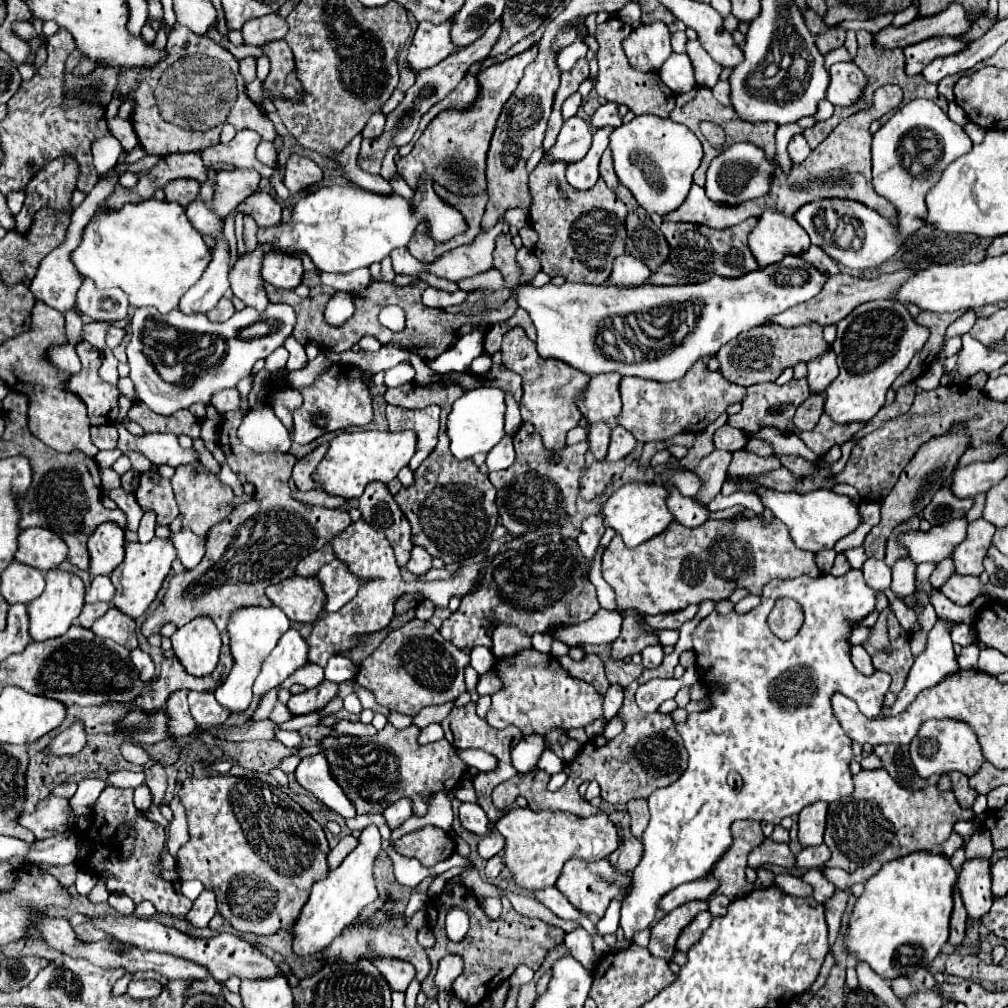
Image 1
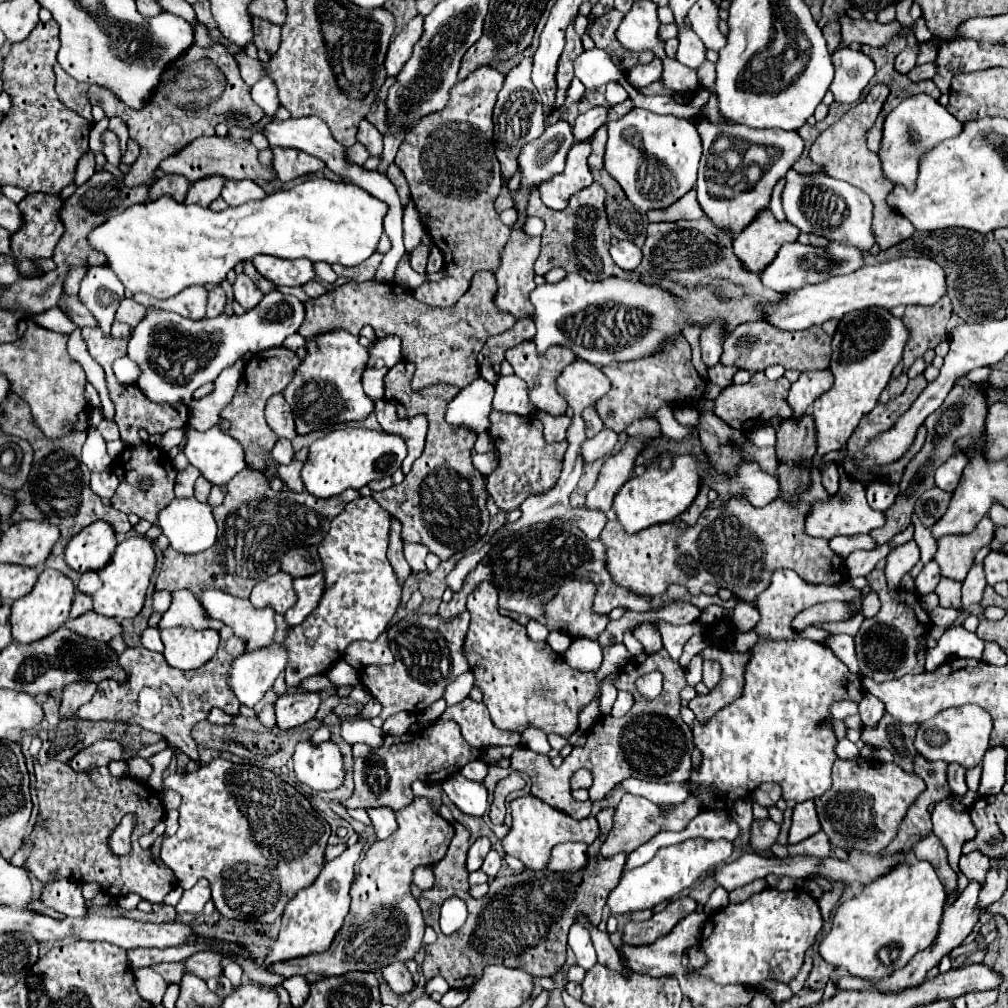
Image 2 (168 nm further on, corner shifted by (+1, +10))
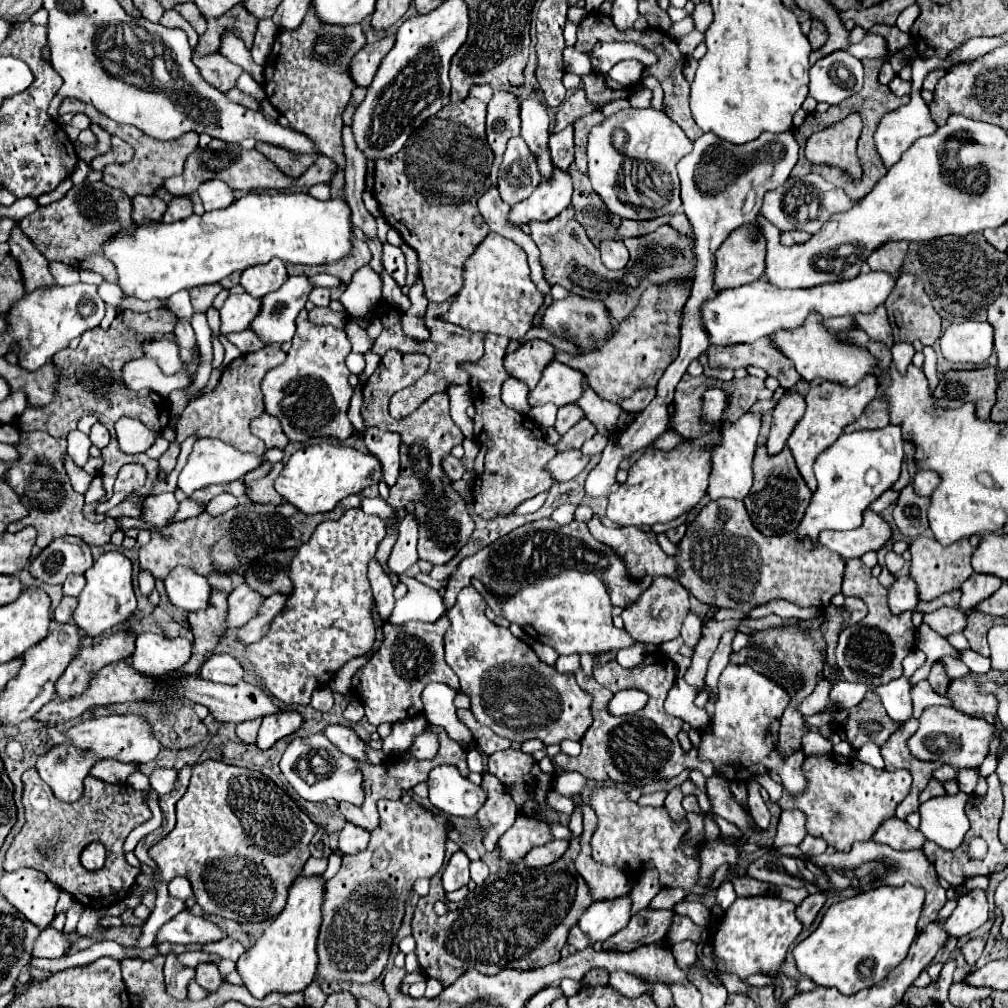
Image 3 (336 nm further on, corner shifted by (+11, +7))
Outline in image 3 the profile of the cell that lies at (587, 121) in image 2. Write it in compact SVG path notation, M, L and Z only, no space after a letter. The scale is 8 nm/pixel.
M568 125L564 131L550 135L548 147L552 163L560 169L568 169L568 165L574 161L574 127Z

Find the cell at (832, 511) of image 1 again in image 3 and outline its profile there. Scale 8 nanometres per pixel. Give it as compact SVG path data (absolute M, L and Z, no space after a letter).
M872 509L864 511L864 521L852 531L820 531L818 541L842 559L854 559L866 551L878 551L892 537L890 525Z

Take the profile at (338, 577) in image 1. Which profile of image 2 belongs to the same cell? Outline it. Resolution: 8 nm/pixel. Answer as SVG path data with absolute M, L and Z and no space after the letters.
M316 572L316 574L306 576L306 578L296 578L294 592L296 592L296 604L284 612L284 622L288 626L302 624L302 620L316 608L318 600L324 594L322 572Z

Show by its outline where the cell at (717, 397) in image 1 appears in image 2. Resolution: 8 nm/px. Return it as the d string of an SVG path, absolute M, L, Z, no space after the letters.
M684 336L666 340L662 348L652 356L630 362L608 364L602 366L600 370L608 376L612 388L606 396L602 396L602 400L598 400L598 404L594 404L594 408L604 426L614 430L616 434L622 434L630 422L642 420L648 414L656 412L660 406L666 406L666 402L678 402L680 406L686 406L686 402L704 396L706 382L698 376L698 372L690 364L690 344L686 342Z

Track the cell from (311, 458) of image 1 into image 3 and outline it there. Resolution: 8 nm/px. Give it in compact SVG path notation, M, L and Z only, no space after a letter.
M264 461L260 467L256 467L256 471L250 471L248 475L244 475L248 497L252 501L256 501L256 503L274 503L274 505L280 505L284 499L274 489L274 481L276 481L276 477L280 475L282 469L284 469L282 461L280 463Z

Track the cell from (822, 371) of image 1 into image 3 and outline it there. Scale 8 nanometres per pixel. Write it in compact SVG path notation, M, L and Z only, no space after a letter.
M786 391L780 397L780 401L776 403L774 413L772 413L772 429L770 429L770 437L768 437L768 443L766 443L770 455L776 455L786 445L794 425L804 415L804 409L806 409L804 395Z

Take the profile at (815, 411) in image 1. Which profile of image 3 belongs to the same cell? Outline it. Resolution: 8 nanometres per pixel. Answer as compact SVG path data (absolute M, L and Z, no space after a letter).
M758 445L754 457L754 487L748 499L744 499L748 515L756 529L764 535L784 535L794 531L800 525L810 499L812 491L802 479L796 461L792 457L792 451L784 447L778 455L768 455L766 445Z

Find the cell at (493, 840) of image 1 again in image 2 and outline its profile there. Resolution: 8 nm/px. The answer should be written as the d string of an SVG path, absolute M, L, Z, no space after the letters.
M478 838L470 850L468 850L468 856L466 856L466 870L468 872L476 872L480 870L486 854L490 852L490 840L488 838Z

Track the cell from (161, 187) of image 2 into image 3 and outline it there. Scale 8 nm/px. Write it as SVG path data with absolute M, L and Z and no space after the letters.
M136 195L132 203L134 203L132 211L134 223L142 223L144 219L162 219L166 211L166 203L156 195Z

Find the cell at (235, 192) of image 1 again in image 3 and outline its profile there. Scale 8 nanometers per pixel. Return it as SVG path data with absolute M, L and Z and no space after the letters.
M174 197L168 203L168 211L164 213L162 221L172 223L176 219L186 219L188 215L192 215L192 201L188 197Z

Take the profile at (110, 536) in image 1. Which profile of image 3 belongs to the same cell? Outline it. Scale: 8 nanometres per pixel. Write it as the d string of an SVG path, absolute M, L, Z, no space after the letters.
M80 537L54 539L30 565L30 573L44 583L64 583L70 573L84 575L92 567L90 545Z

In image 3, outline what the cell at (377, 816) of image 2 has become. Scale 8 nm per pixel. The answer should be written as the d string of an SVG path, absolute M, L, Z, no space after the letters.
M346 823L344 829L340 831L340 839L338 839L338 849L346 855L354 855L358 851L364 851L370 843L370 831L358 827L358 825L352 825L352 823Z

